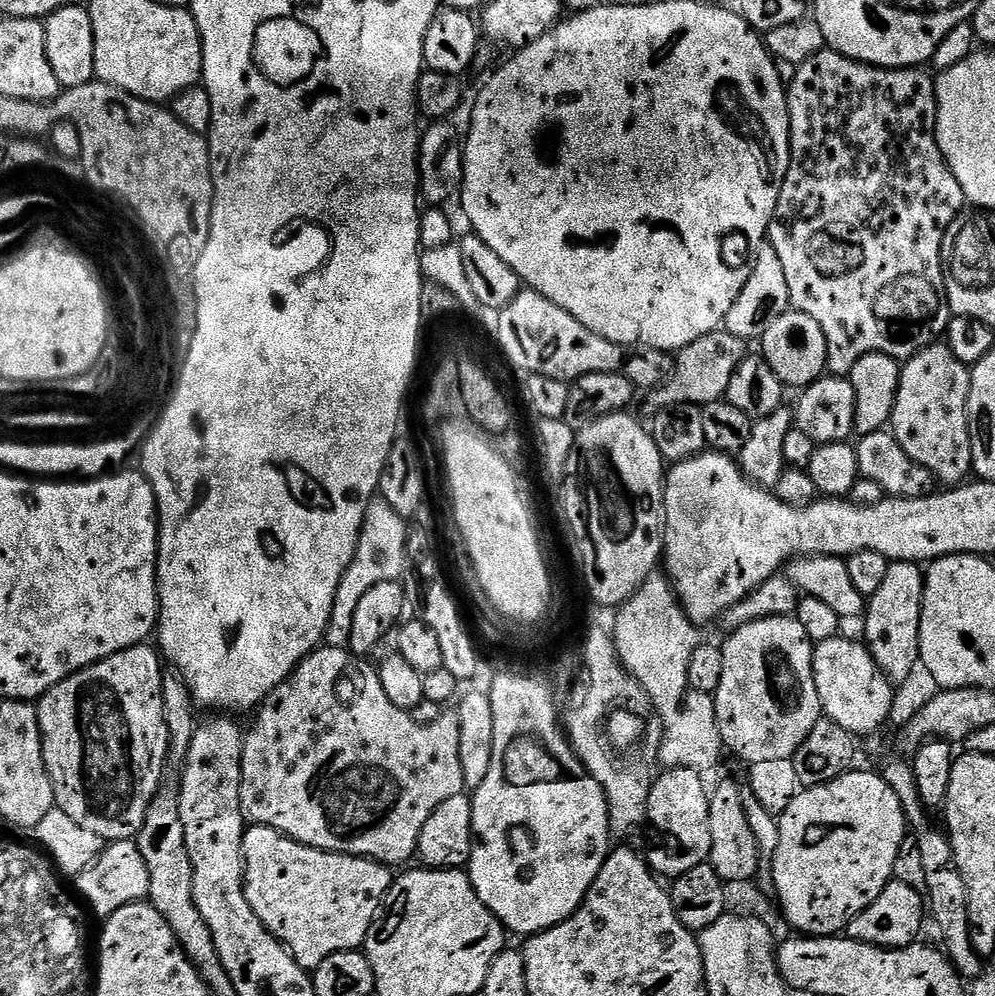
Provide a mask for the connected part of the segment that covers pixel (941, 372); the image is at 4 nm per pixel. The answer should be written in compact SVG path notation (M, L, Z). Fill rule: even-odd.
M933 342L903 361L890 430L902 448L920 464L927 466L937 481L960 482L967 477L964 475L972 472L972 427L968 421L971 385L972 373L969 365L964 364L947 343Z

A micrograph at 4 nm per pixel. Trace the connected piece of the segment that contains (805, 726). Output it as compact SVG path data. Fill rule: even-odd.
M795 615L761 616L749 624L739 625L728 641L723 641L722 682L718 682L714 699L720 736L729 749L756 754L779 754L793 757L806 734L822 718L818 686L814 682L812 653L814 642Z

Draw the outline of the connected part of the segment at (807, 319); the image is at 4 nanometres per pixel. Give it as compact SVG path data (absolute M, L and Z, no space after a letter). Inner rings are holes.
M789 310L778 314L766 326L764 335L759 337L764 361L778 374L778 378L789 389L803 390L825 375L828 367L828 343L822 326L805 312Z

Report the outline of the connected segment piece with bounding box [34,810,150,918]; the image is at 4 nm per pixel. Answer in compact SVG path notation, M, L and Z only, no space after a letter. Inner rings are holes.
M59 810L46 814L46 818L42 818L42 822L36 825L34 832L35 835L40 835L47 855L65 877L76 876L80 872L76 888L84 895L83 903L90 912L92 907L93 914L100 916L99 918L112 916L122 910L122 906L139 904L147 897L150 874L146 870L146 862L142 862L142 854L135 839L113 840L106 847L104 839L94 834L94 830L86 830L86 826L80 826L70 814ZM103 848L108 849L100 856Z

